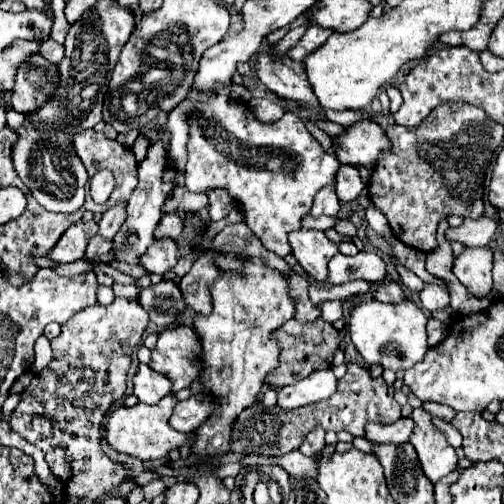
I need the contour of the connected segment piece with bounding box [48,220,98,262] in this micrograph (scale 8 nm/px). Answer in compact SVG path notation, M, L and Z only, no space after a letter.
M74 222L60 238L60 242L52 248L52 252L48 254L50 260L54 262L76 262L80 258L84 258L86 246L88 246L88 238L94 236L98 232L98 224L92 222Z

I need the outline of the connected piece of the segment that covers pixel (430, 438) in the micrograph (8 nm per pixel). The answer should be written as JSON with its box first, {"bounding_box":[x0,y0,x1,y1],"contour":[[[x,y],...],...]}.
{"bounding_box":[410,408,458,484],"contour":[[[416,408],[412,410],[410,418],[414,420],[410,442],[418,452],[424,474],[432,484],[436,484],[444,474],[450,474],[454,470],[458,462],[456,450],[448,444],[444,432],[434,426],[432,416],[426,410]]]}

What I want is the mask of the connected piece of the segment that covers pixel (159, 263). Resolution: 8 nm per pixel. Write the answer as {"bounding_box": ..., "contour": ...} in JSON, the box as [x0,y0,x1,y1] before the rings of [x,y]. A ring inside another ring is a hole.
{"bounding_box":[140,238,178,274],"contour":[[[172,238],[156,240],[140,258],[140,266],[150,274],[164,274],[178,262],[178,244]]]}

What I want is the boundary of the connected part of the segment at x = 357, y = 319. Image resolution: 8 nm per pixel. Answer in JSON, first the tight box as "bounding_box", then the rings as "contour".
{"bounding_box":[348,300,428,370],"contour":[[[366,300],[358,302],[350,310],[348,330],[356,350],[360,352],[368,366],[380,364],[382,368],[390,370],[408,370],[416,362],[420,362],[428,352],[426,322],[428,322],[426,314],[412,300],[404,300],[398,304]]]}

